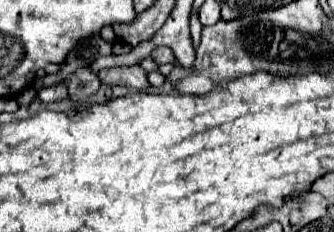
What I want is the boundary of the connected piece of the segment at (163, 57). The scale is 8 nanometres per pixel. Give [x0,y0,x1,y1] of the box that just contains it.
[152,47,176,65]

